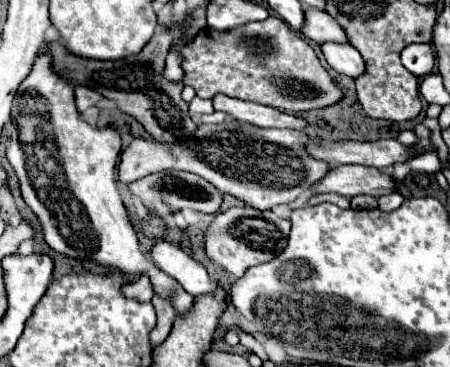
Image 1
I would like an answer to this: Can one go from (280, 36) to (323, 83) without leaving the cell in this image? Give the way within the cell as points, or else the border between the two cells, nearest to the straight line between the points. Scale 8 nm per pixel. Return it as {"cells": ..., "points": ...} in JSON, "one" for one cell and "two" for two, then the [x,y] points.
{"cells":"one","points":[[303,56]]}

